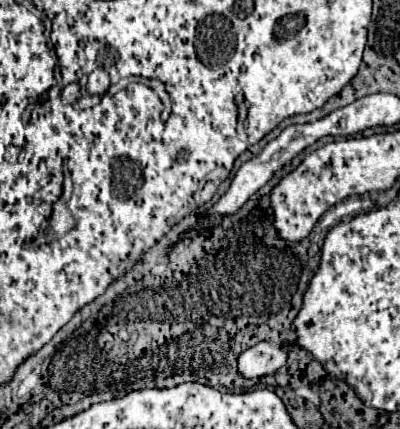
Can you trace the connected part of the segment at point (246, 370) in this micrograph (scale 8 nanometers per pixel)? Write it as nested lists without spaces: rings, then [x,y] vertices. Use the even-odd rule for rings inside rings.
[[[259,342],[253,348],[245,350],[237,362],[239,372],[245,378],[261,378],[267,374],[275,374],[287,362],[287,352],[279,344]]]

